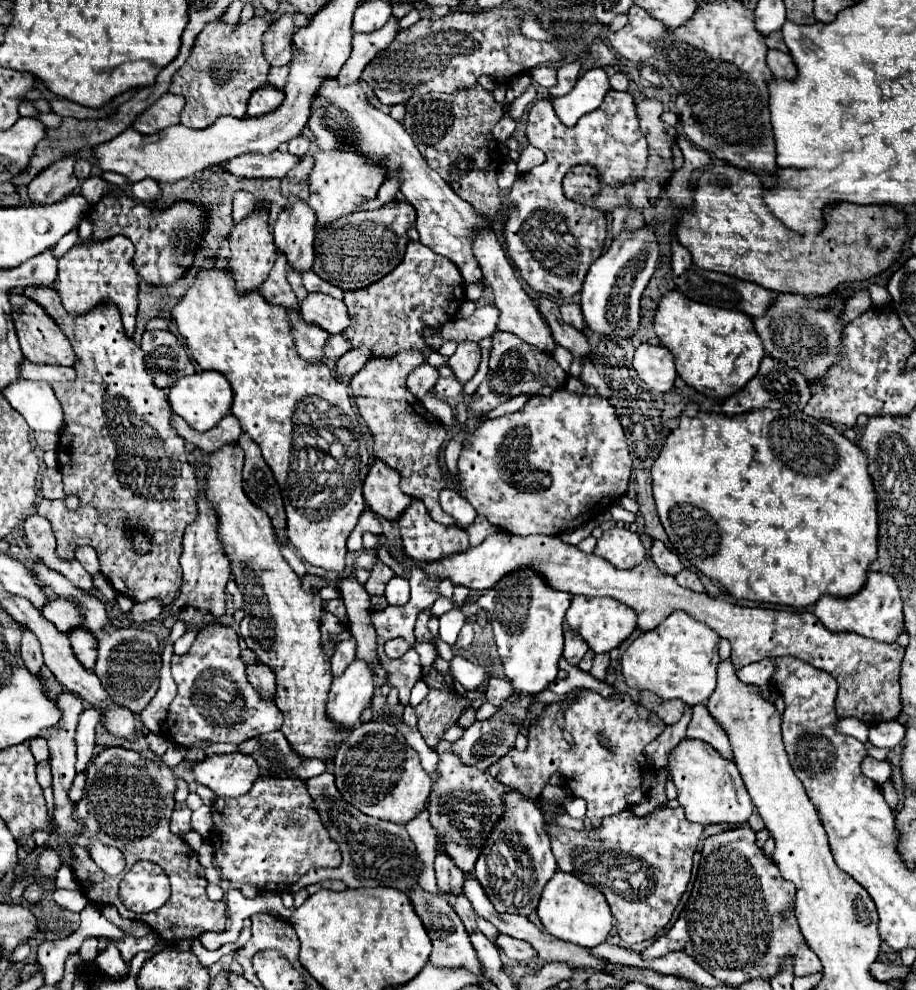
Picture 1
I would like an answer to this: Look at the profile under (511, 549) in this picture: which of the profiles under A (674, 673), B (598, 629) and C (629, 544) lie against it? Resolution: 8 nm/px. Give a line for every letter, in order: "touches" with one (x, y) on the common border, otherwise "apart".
A: touches (689, 616)
B: touches (615, 600)
C: touches (616, 566)

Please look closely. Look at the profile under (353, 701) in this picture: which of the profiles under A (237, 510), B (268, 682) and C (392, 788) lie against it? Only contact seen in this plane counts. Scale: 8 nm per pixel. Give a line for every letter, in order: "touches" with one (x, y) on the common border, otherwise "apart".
A: touches (326, 712)
B: apart
C: touches (353, 727)

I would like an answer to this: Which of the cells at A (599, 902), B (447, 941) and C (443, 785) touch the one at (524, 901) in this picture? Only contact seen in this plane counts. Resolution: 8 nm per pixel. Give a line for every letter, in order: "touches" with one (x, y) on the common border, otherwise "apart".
A: touches (543, 888)
B: apart
C: touches (492, 828)

